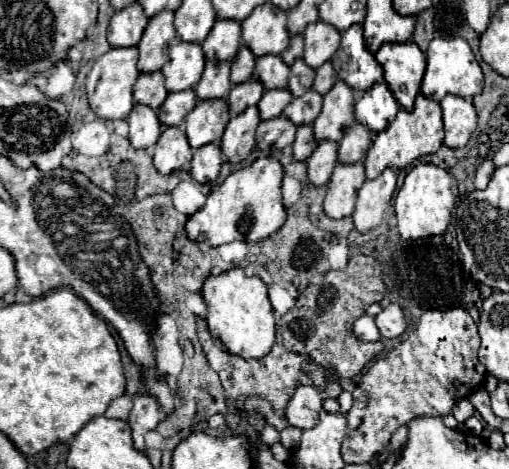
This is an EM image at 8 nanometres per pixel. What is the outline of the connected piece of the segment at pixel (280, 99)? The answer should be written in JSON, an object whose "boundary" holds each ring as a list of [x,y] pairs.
{"boundary":[[[287,88],[265,90],[263,98],[261,98],[259,104],[257,104],[259,114],[261,114],[261,120],[269,120],[269,118],[279,116],[291,100],[293,100],[293,94],[291,94]]]}

